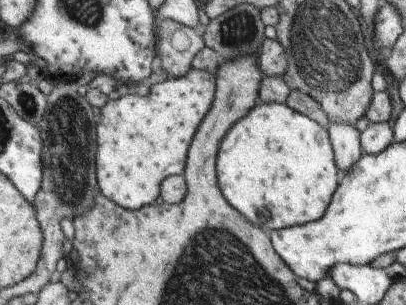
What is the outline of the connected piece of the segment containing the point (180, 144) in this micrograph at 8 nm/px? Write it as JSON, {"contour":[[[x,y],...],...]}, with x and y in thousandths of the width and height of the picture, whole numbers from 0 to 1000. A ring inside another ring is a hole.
{"contour":[[[475,220],[453,252],[414,252],[379,275],[365,311],[303,295],[288,328],[268,328],[249,354],[236,410],[249,633],[325,692],[374,672],[394,646],[399,593],[456,564],[468,479],[522,357],[532,308],[532,246]]]}

